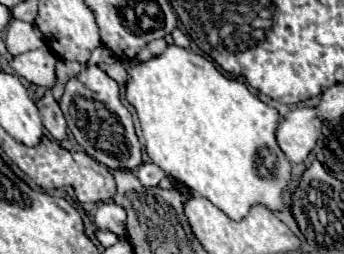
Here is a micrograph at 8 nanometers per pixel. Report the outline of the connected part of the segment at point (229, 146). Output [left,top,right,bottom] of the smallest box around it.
[122,44,290,220]

